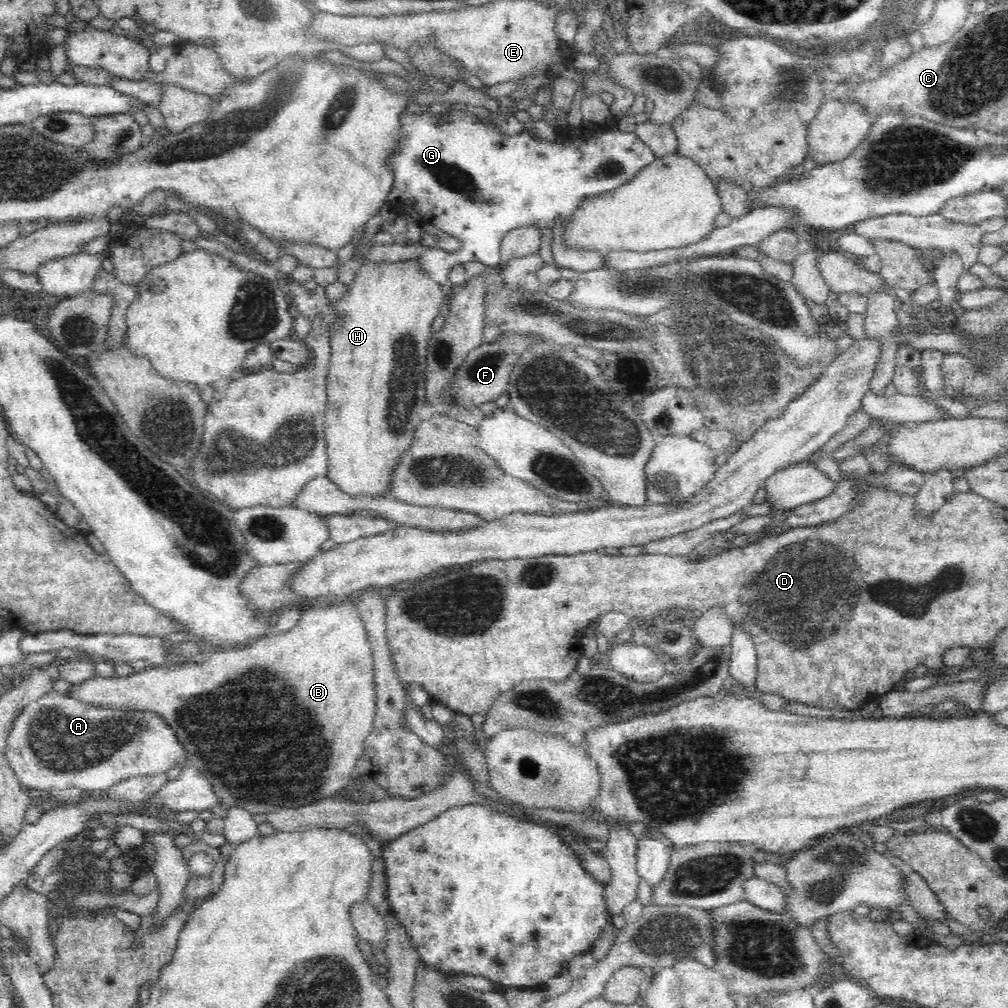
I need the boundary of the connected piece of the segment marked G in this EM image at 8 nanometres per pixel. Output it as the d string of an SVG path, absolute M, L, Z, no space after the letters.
M464 106L446 115L451 117L450 121L442 119L438 114L423 113L415 108L404 113L401 116L403 137L400 150L385 164L394 177L391 199L398 216L404 214L408 206L413 206L421 220L428 220L444 234L455 236L461 243L461 248L454 252L430 247L417 260L419 269L428 278L441 284L446 301L457 292L448 276L454 266L478 261L489 269L496 268L500 264L500 242L510 230L534 225L541 233L542 228L552 228L558 220L565 227L571 214L586 197L613 191L657 160L654 152L640 140L635 131L620 131L617 118L614 117L600 125L582 121L573 130L566 132L564 128L558 128L555 140L549 142L536 135L532 137L525 130L514 136L504 136L490 125L485 126L482 121L477 121L480 115L481 119L485 119L484 114Z

